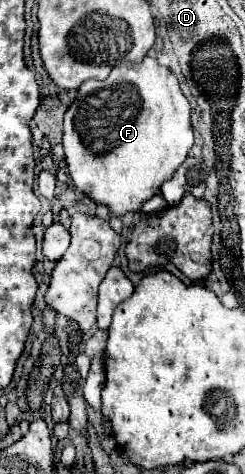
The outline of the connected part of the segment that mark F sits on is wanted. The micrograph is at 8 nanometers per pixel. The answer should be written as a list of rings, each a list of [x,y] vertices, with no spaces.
[[[145,57],[135,65],[117,65],[105,81],[85,81],[77,91],[77,99],[69,105],[63,121],[63,147],[73,185],[83,189],[93,203],[105,205],[115,217],[139,211],[141,205],[157,193],[163,181],[167,181],[185,161],[191,145],[193,131],[189,101],[183,95],[175,75],[167,67],[161,67],[153,57]]]

